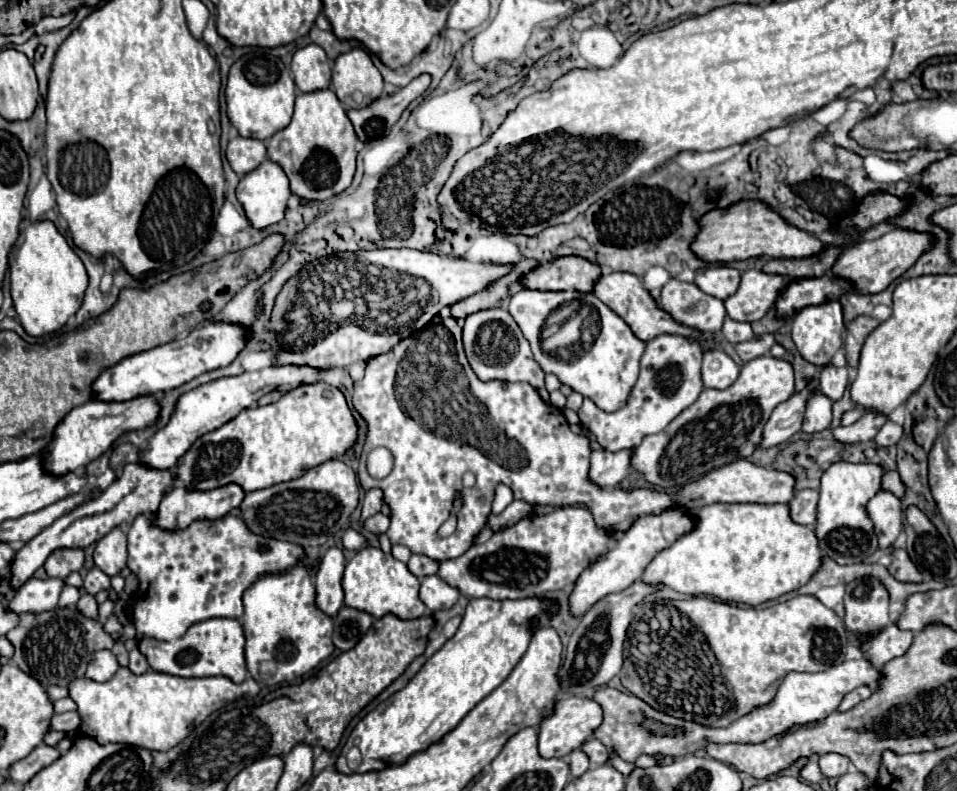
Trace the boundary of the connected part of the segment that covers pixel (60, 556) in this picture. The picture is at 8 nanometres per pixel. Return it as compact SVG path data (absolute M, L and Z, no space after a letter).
M57 549L45 561L45 571L49 577L65 579L71 571L79 571L83 565L83 549Z

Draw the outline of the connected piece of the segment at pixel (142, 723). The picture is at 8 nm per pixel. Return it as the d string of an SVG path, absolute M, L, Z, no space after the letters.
M127 667L119 671L105 683L91 679L75 679L69 683L69 697L77 705L81 717L81 735L97 739L97 743L127 743L155 751L167 751L183 741L190 727L196 727L205 721L215 709L247 700L257 696L259 685L253 677L247 677L243 683L233 683L227 677L203 677L203 679L185 679L167 673L147 671L143 675L133 675Z

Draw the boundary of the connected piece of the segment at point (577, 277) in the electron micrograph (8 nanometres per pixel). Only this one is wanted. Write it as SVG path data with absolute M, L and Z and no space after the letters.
M557 257L545 265L537 265L519 283L537 291L593 291L601 269L581 257Z

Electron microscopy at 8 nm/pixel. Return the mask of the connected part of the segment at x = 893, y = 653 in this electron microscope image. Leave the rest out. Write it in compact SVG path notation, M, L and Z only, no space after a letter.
M891 623L889 627L883 627L875 637L873 635L865 637L859 649L869 659L869 663L879 669L887 661L903 655L911 643L913 643L913 633L901 631L895 623Z

